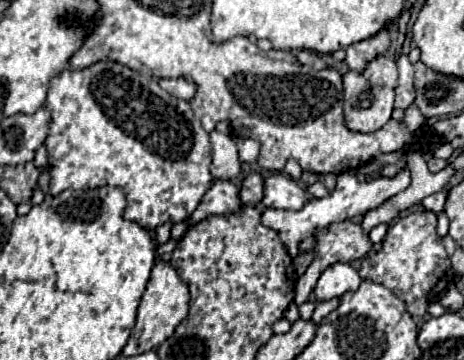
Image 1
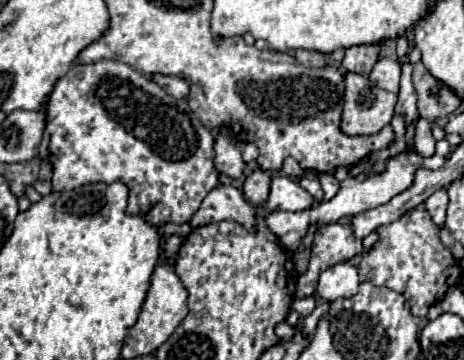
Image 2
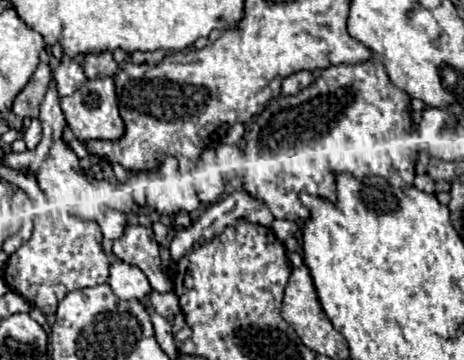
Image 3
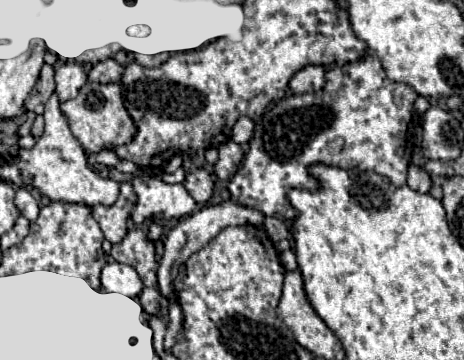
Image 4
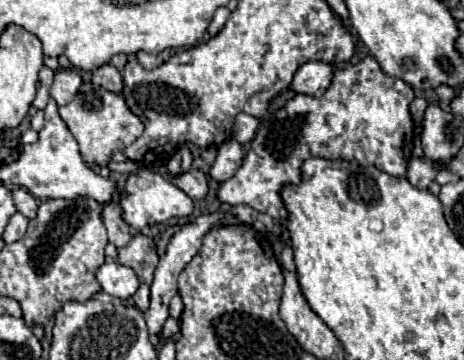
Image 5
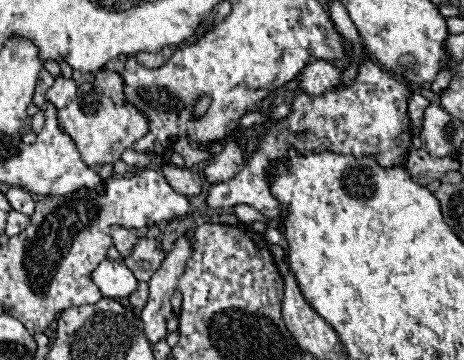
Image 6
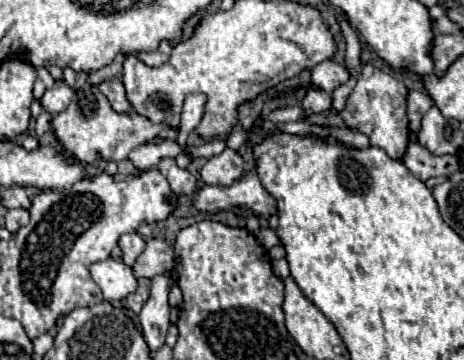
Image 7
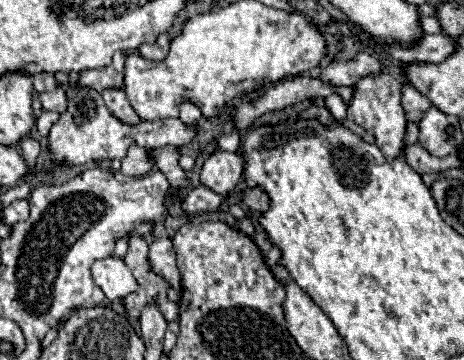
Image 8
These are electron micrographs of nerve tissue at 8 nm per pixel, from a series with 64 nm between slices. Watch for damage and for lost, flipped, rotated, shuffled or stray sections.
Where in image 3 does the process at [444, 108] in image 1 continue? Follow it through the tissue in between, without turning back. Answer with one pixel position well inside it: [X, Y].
[26, 105]

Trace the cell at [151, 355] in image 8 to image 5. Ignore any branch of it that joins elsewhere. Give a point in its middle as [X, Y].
[187, 242]

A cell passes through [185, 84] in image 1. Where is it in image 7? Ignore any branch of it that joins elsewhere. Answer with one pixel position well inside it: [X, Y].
[328, 75]

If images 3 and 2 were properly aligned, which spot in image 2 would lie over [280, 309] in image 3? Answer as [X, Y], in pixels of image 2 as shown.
[188, 310]

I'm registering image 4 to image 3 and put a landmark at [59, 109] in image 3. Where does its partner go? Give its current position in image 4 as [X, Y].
[64, 108]

